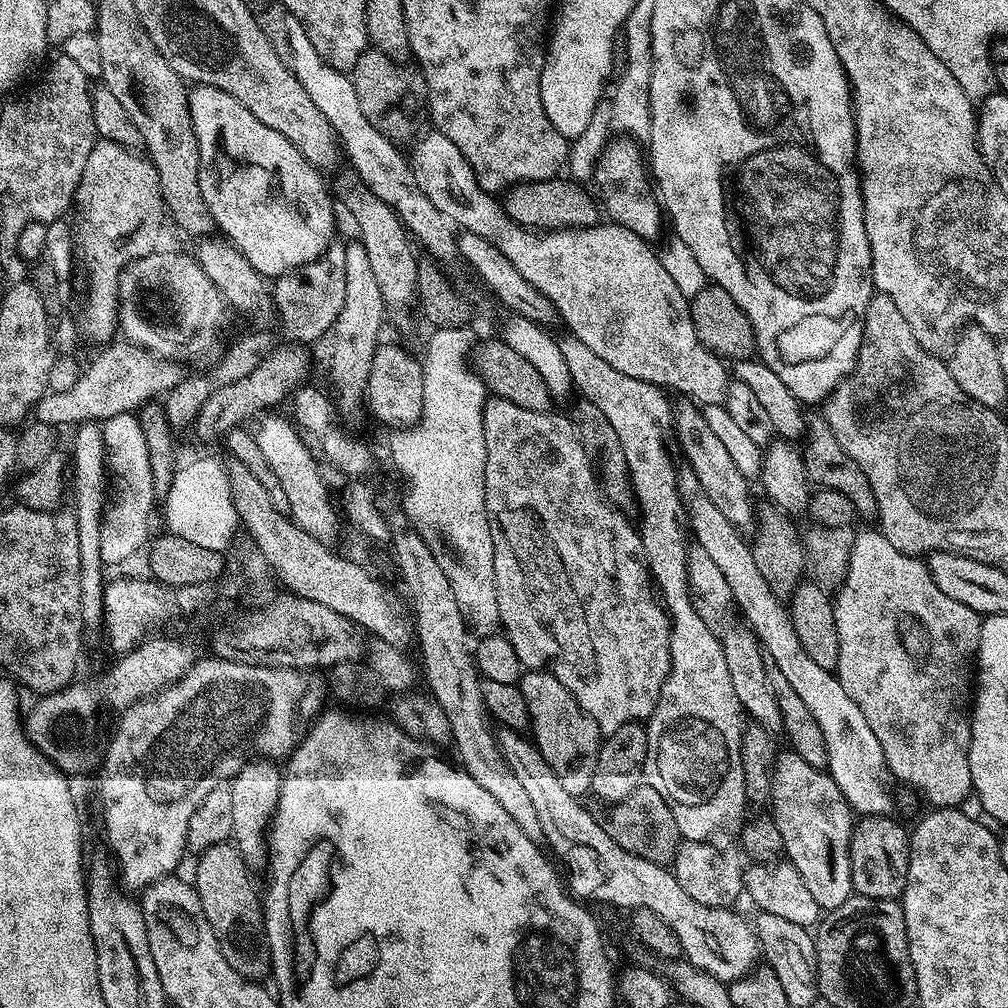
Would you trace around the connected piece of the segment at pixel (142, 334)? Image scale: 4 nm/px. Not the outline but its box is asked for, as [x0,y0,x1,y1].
[119,250,226,362]

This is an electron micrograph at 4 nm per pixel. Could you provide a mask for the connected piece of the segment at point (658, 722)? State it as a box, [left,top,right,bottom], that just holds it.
[558,334,746,841]

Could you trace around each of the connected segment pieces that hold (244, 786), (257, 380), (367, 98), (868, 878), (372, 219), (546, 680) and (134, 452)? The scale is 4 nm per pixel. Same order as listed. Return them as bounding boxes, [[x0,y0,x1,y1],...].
[[230,758,281,870],[194,342,308,441],[350,47,428,142],[850,816,910,901],[330,168,417,332],[518,670,602,797],[102,412,158,566]]

